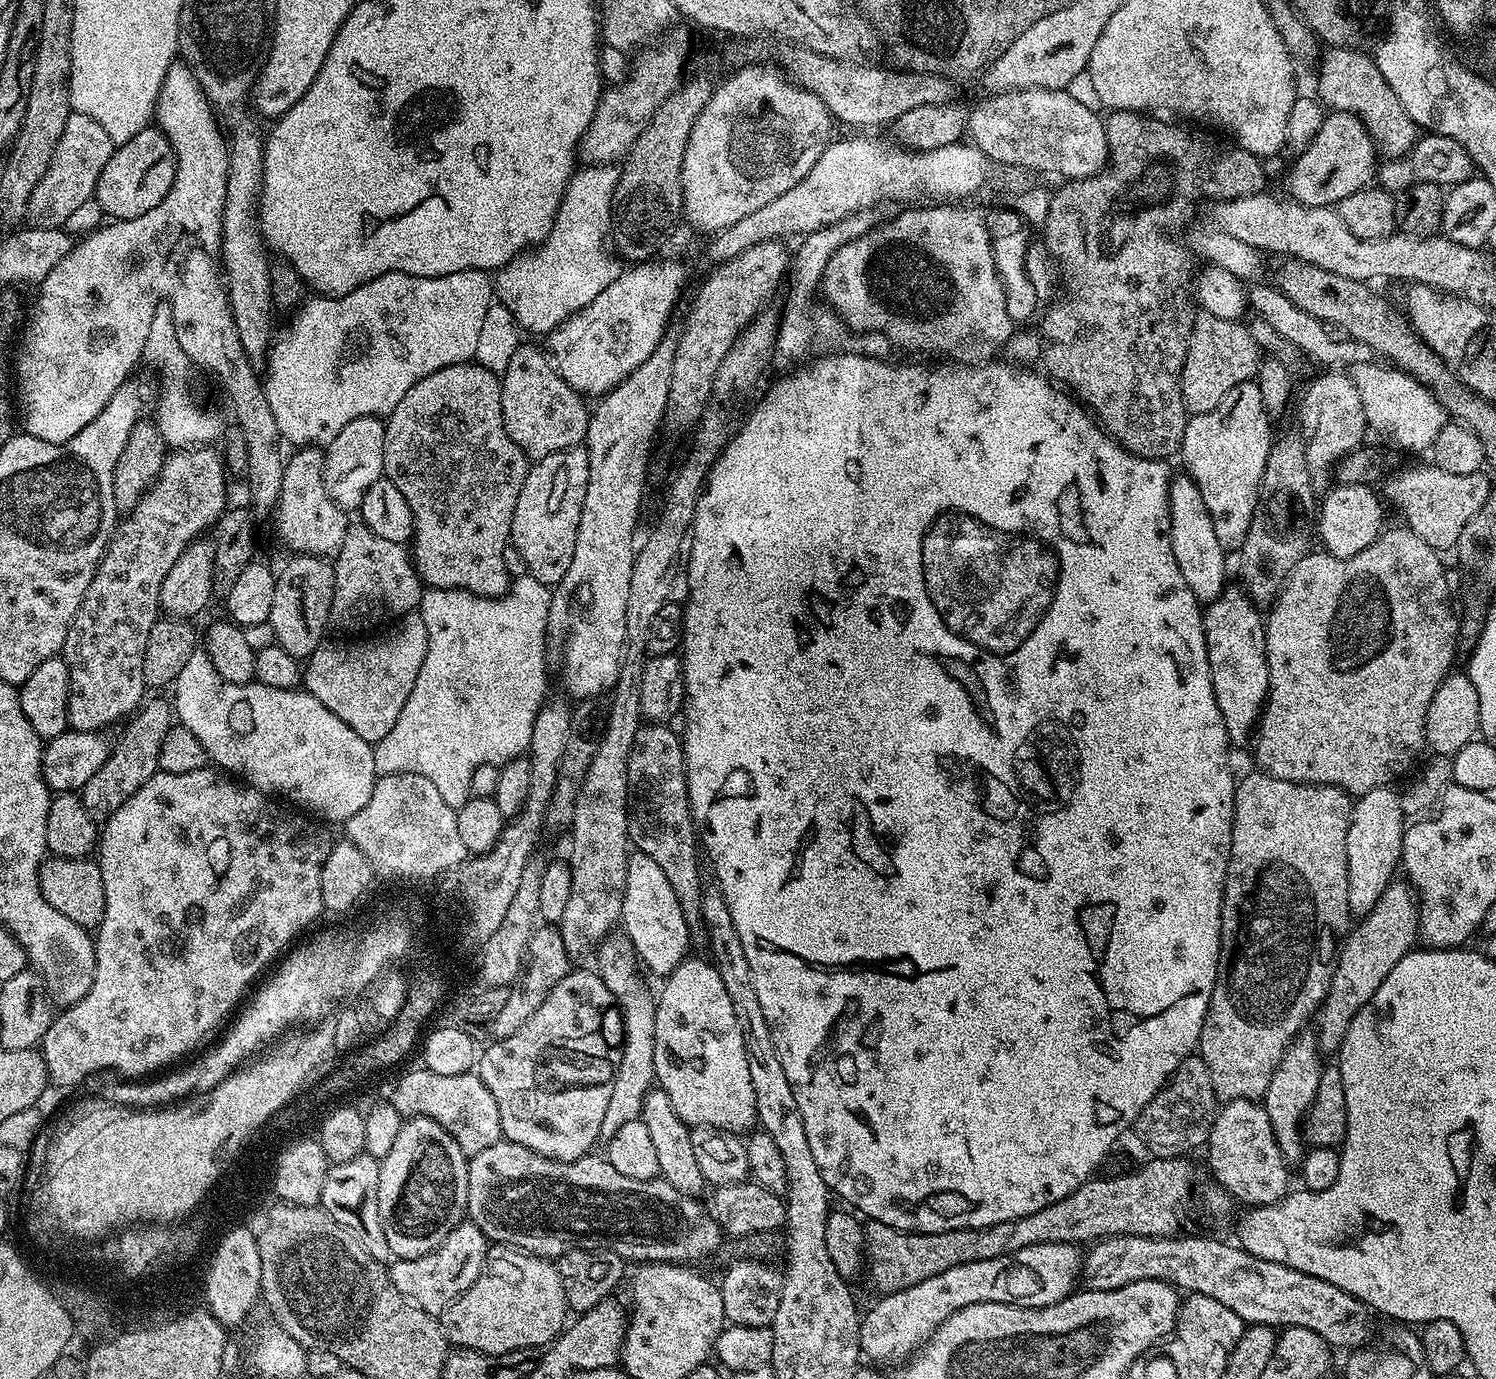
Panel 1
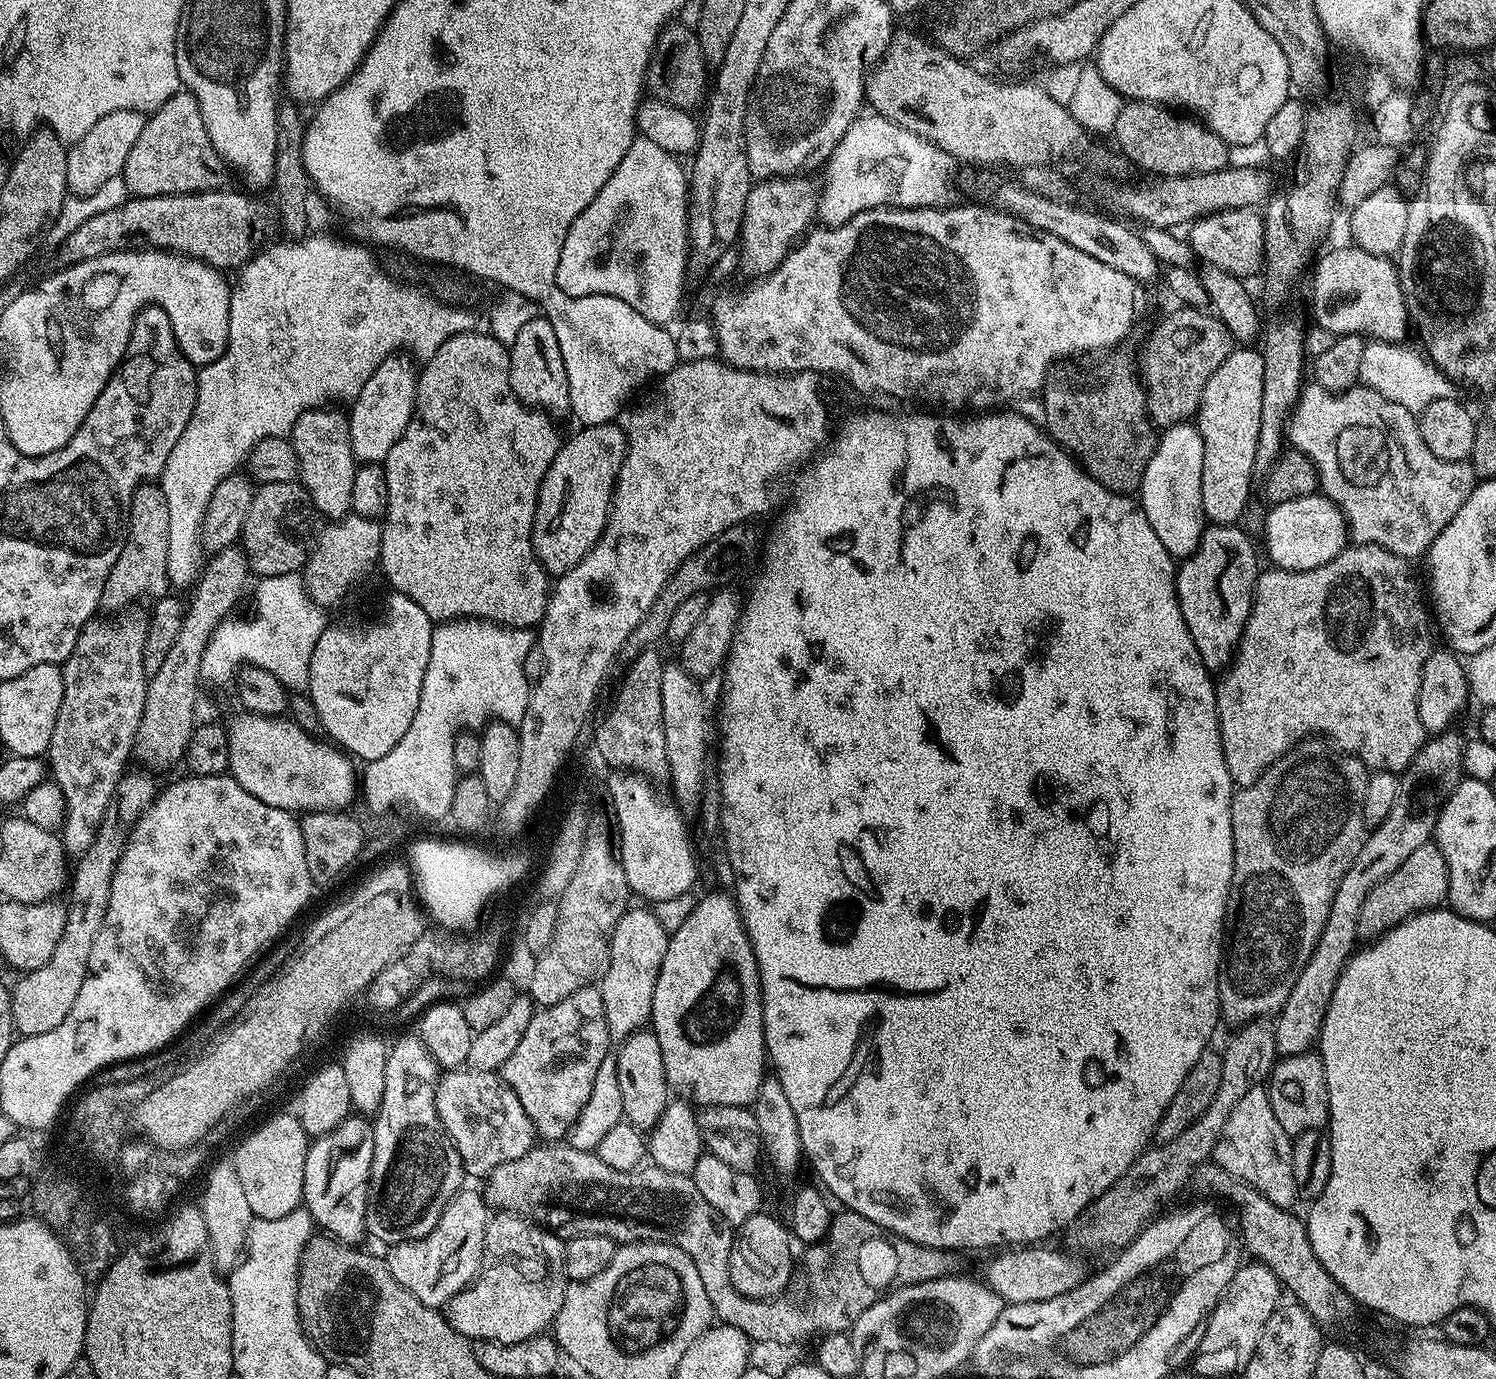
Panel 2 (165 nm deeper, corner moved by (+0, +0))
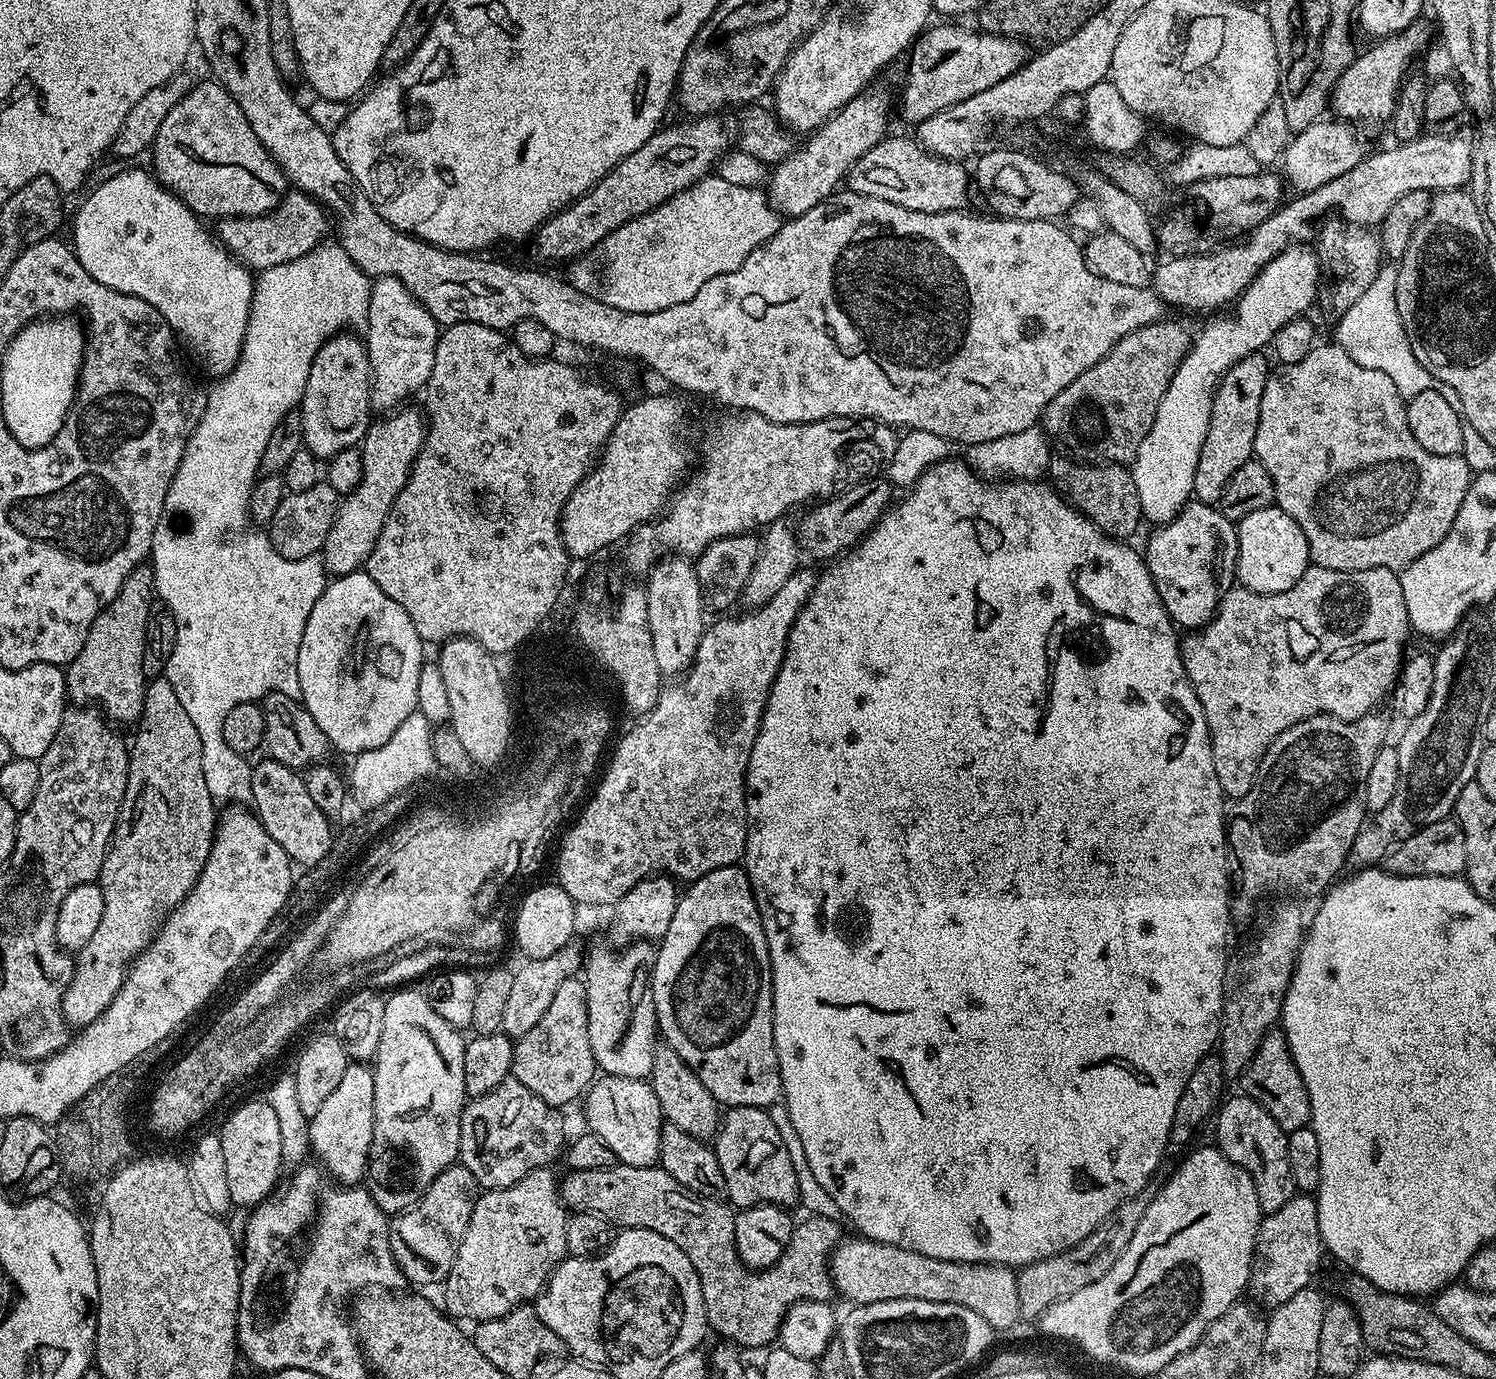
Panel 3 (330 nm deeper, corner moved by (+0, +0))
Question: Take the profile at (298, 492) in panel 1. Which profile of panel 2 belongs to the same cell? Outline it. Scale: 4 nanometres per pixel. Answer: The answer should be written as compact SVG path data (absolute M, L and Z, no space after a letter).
M332 406L308 408L294 422L290 439L294 446L294 454L298 458L298 480L308 491L308 497L316 507L321 517L328 516L329 521L340 520L352 512L350 502L350 490L354 488L354 474L358 467L358 461L352 455L350 446L350 430L348 429L348 417L342 411L335 412Z

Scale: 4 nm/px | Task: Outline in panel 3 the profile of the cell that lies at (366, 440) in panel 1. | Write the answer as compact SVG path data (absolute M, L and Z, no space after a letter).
M393 276L379 277L372 284L366 321L368 365L372 371L372 407L387 413L401 407L412 395L419 393L434 370L434 350L441 329L426 310Z

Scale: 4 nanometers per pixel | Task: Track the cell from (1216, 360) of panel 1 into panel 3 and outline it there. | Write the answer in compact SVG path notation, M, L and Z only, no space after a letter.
M1171 318L1157 320L1155 324L1147 324L1126 334L1126 338L1119 340L1102 359L1094 362L1090 370L1078 374L1078 378L1074 378L1074 382L1070 382L1062 394L1055 396L1044 407L1043 431L1055 443L1057 440L1062 447L1069 448L1064 450L1081 461L1127 465L1135 460L1138 446L1142 446L1142 438L1150 434L1150 426L1154 426L1154 414L1158 414L1162 394L1166 394L1166 386L1170 386L1170 378L1174 378L1189 347L1190 332L1188 336L1187 330L1175 324Z

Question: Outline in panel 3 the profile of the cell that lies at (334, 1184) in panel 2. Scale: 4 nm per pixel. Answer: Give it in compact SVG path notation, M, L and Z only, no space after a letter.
M364 1062L349 1063L338 1086L308 1122L310 1148L323 1171L341 1186L356 1186L368 1171L368 1151L374 1134L374 1074Z

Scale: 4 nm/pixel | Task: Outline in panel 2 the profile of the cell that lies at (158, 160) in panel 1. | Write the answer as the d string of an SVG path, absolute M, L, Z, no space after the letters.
M181 90L145 119L142 134L126 158L122 181L132 196L182 196L223 189L228 176L228 165L206 134L198 102L191 92Z

